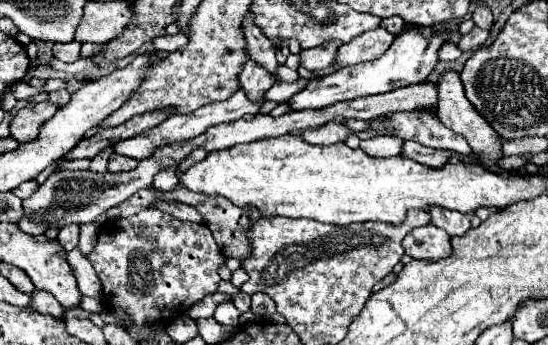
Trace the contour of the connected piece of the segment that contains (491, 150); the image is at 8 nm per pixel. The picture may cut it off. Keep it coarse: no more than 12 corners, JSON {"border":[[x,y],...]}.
{"border":[[458,71],[438,77],[440,121],[464,135],[486,169],[498,171],[498,133],[464,97]]}

